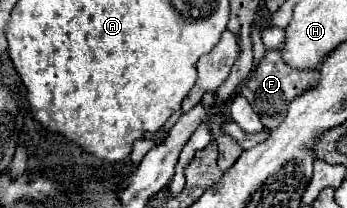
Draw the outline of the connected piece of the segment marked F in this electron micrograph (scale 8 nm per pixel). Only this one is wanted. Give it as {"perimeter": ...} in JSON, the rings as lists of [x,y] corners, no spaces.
{"perimeter":[[[266,50],[266,56],[260,60],[260,64],[254,68],[254,72],[240,84],[240,96],[244,96],[252,108],[256,110],[256,114],[260,116],[260,120],[264,122],[266,128],[276,128],[282,118],[286,116],[288,104],[292,102],[294,96],[298,96],[300,92],[304,92],[310,86],[316,86],[320,80],[318,70],[296,70],[288,64],[284,64],[282,60],[282,50]]]}

